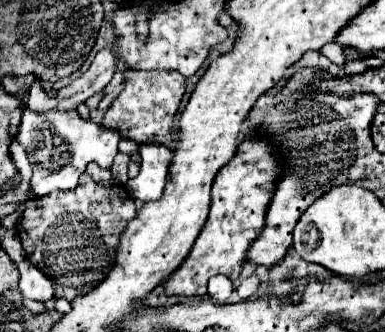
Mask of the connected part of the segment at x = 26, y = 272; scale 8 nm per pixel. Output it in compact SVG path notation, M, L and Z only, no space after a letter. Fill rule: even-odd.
M23 260L17 266L21 272L19 290L21 290L23 298L31 298L37 302L47 302L47 300L55 298L53 296L53 284L45 274L41 274L41 270L31 266L29 260Z

